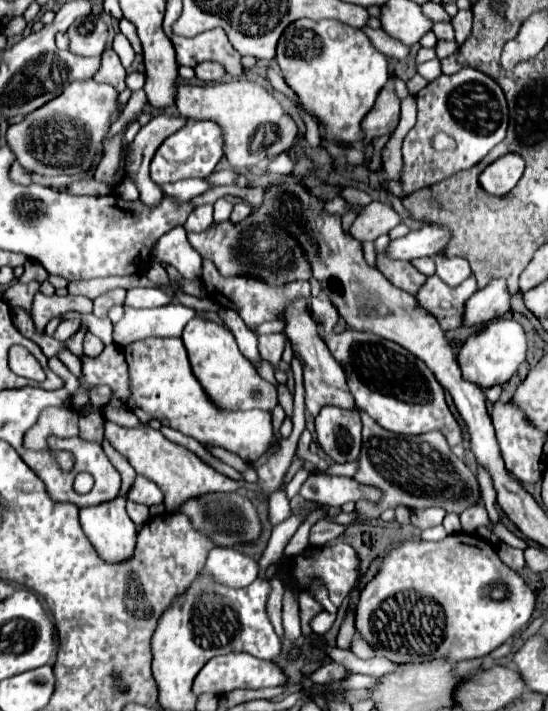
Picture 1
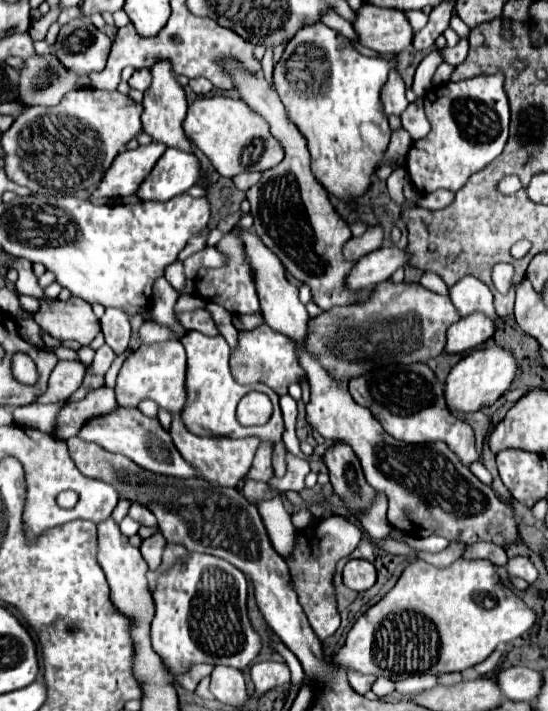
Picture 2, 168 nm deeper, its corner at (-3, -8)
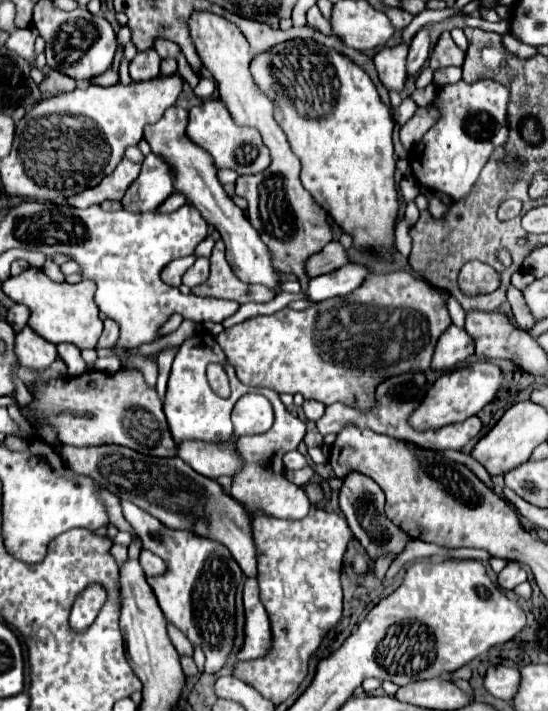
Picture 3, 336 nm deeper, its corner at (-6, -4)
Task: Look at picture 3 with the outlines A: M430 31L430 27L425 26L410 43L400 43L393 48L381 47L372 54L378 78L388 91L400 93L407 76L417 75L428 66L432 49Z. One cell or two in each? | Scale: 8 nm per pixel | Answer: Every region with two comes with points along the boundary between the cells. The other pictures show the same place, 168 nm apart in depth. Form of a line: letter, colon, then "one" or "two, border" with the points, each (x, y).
A: two, border (410, 43), (405, 62), (405, 73), (407, 75)

